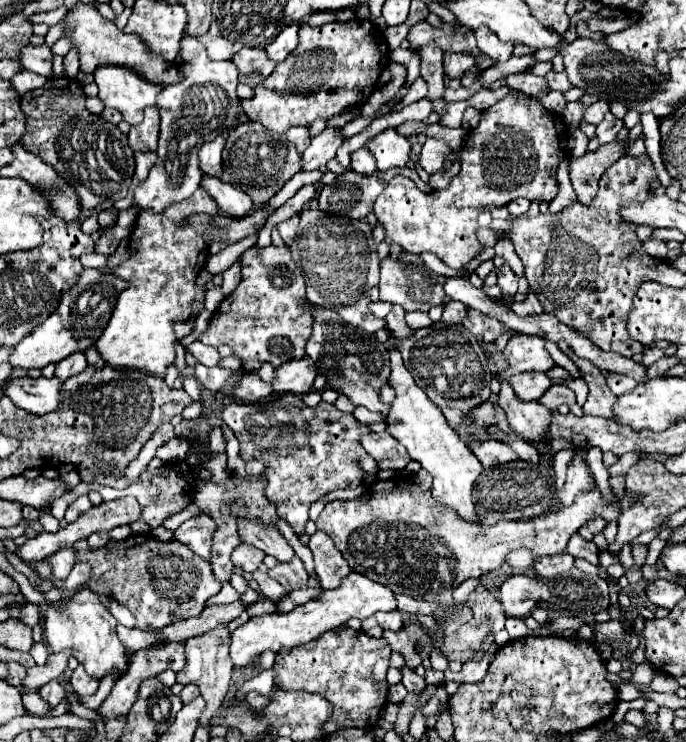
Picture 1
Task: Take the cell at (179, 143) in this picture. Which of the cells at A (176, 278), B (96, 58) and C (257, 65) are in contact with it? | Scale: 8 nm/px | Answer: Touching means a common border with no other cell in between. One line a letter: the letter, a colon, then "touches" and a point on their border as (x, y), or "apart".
A: touches (170, 205)
B: touches (180, 74)
C: touches (237, 70)

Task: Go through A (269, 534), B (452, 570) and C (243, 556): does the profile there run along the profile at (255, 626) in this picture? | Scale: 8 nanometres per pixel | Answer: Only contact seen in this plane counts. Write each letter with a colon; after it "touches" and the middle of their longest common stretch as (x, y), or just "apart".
A: apart
B: touches (375, 581)
C: apart

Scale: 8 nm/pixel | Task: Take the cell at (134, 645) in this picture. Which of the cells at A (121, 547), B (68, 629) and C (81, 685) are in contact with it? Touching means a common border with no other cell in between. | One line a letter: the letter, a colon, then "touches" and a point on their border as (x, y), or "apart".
A: touches (144, 629)
B: touches (120, 640)
C: apart

